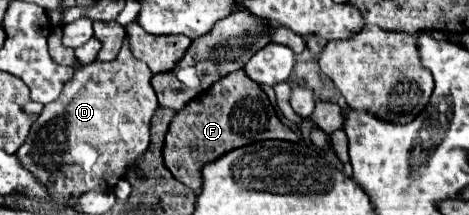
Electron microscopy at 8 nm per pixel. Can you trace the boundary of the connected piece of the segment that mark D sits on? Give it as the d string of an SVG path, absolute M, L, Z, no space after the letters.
M124 37L116 59L94 61L74 71L62 95L54 103L44 105L16 155L26 169L32 169L34 177L40 177L56 193L84 193L84 189L110 191L148 149L150 119L158 109L150 77L148 65L132 55L128 37Z

